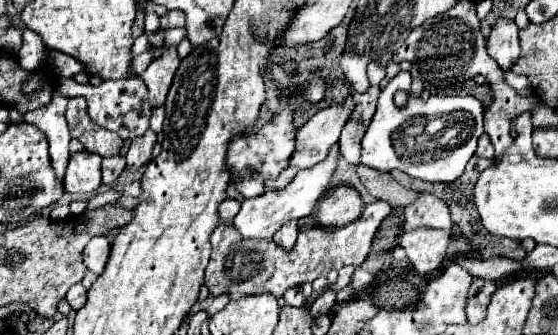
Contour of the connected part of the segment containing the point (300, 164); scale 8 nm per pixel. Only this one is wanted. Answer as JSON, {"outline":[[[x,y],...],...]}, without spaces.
{"outline":[[[347,97],[343,105],[333,105],[333,107],[327,107],[327,109],[317,111],[317,113],[297,131],[295,151],[293,151],[293,155],[291,155],[291,159],[289,159],[289,165],[285,167],[285,171],[281,171],[279,177],[273,177],[273,179],[267,179],[267,181],[265,181],[267,189],[269,189],[269,191],[279,191],[279,189],[285,187],[301,169],[311,169],[311,167],[315,167],[317,163],[321,163],[321,161],[327,157],[327,153],[329,153],[329,147],[333,147],[333,145],[337,143],[339,133],[341,133],[345,121],[349,119],[353,107],[355,107],[355,105],[353,105],[353,99]]]}

